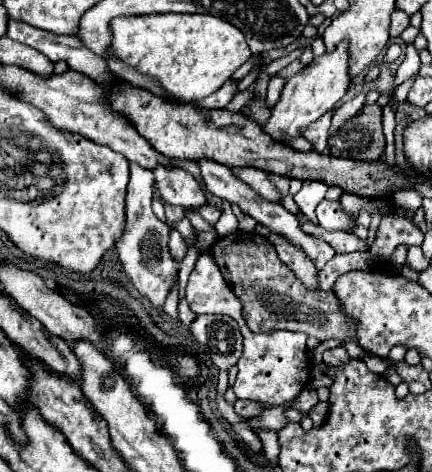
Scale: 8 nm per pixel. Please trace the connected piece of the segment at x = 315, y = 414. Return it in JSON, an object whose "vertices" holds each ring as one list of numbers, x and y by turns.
{"vertices":[[320,401,320,403,316,403,316,405,314,405,312,409,310,409,310,413,308,413,308,415,310,415,310,419,312,419,314,423,318,423,318,425,322,425,322,421,326,419,326,413,328,413,326,409,328,409,328,405]]}

